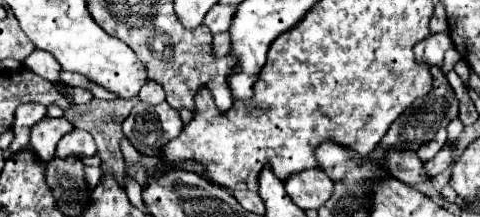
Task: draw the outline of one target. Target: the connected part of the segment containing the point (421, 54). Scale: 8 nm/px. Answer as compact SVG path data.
M447 31L429 35L427 39L423 39L421 43L415 45L417 63L425 63L429 67L433 67L433 65L443 67L443 55L451 47L453 47L453 43L451 43L451 37L449 37Z

